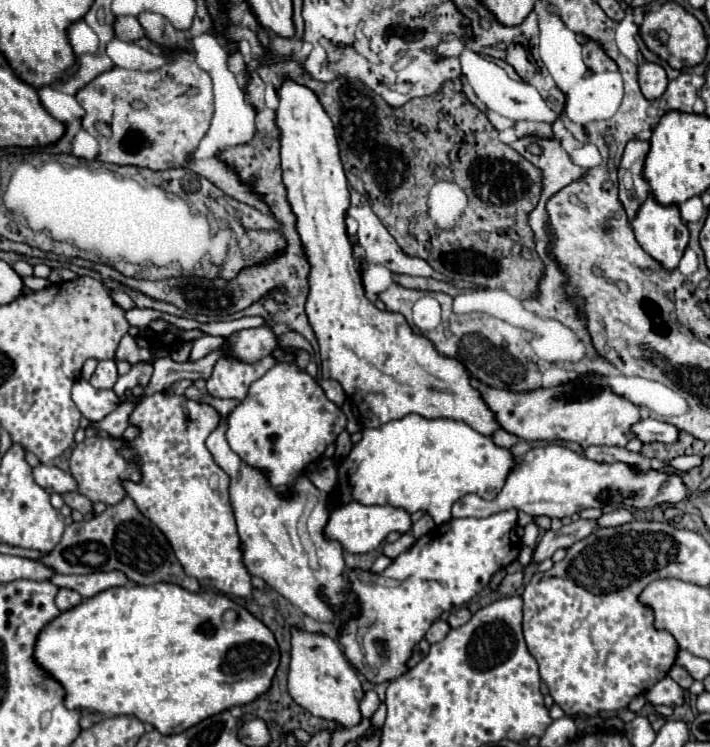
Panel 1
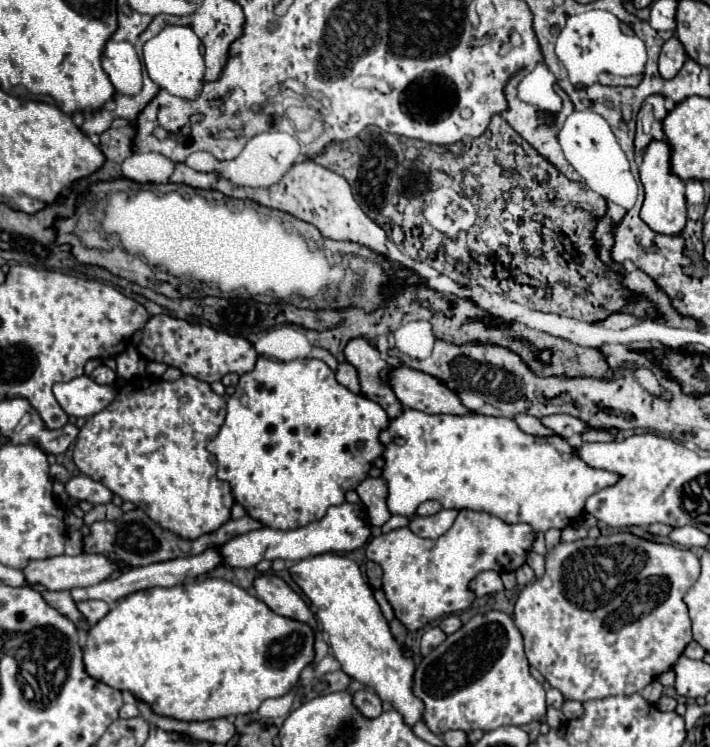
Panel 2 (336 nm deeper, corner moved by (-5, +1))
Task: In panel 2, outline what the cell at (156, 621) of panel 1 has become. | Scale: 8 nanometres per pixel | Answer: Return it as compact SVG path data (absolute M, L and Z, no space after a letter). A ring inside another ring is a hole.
M224 579L130 593L90 627L84 645L84 667L92 679L128 691L150 705L156 715L178 721L210 721L254 713L262 701L286 695L312 659L314 631L310 625L276 615L264 601Z

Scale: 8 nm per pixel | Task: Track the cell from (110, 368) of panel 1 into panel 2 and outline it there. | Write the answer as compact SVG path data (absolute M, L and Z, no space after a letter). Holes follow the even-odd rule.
M106 365L96 367L90 377L92 377L96 383L100 383L100 385L112 385L112 383L116 381L116 373L114 373L110 367L106 367Z

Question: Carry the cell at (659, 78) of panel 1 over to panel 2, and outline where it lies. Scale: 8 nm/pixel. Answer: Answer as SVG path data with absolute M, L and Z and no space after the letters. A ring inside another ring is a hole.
M670 37L664 43L660 59L658 59L658 69L660 69L662 79L674 79L678 75L678 71L682 69L684 61L686 61L686 51L684 51L682 43L676 37Z

